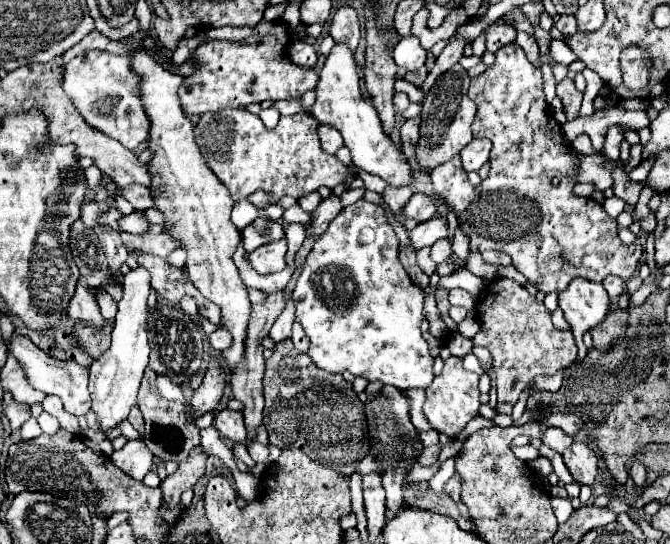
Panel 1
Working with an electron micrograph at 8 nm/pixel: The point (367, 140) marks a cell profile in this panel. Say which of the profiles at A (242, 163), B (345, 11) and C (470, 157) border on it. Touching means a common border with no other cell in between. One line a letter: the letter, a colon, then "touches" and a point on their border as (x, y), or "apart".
A: touches (314, 117)
B: touches (346, 45)
C: apart

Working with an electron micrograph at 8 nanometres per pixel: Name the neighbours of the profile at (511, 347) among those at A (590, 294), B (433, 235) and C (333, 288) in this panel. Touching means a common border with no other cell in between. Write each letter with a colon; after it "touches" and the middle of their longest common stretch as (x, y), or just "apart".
A: touches (575, 342)
B: apart
C: touches (483, 291)

